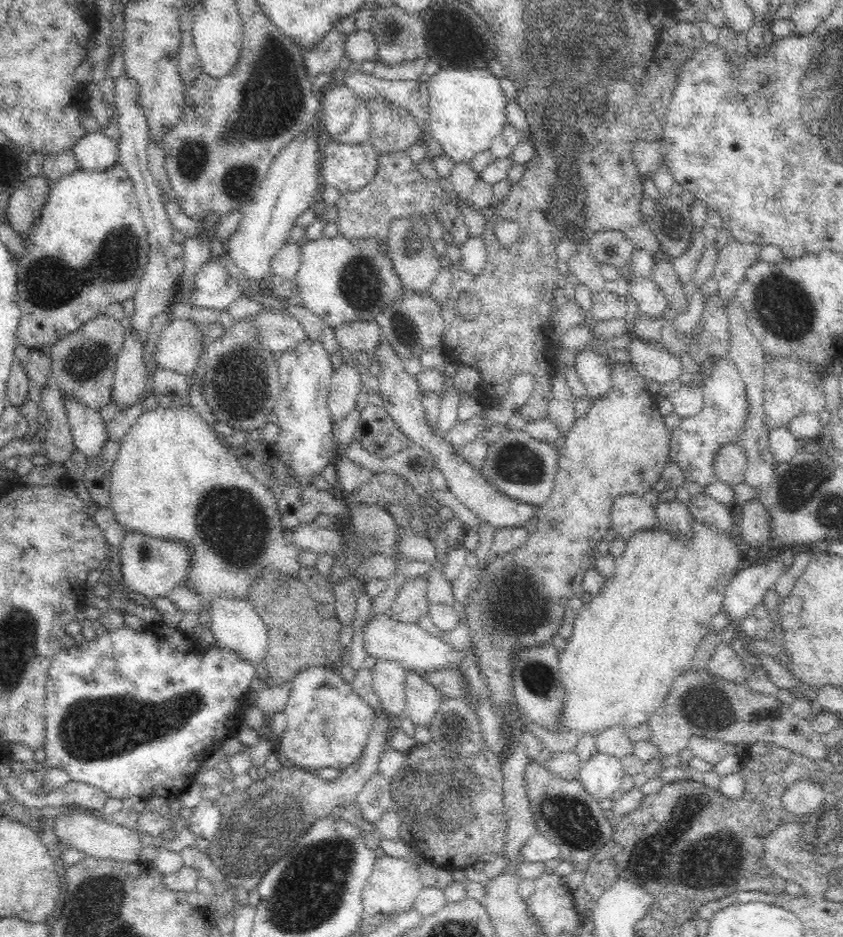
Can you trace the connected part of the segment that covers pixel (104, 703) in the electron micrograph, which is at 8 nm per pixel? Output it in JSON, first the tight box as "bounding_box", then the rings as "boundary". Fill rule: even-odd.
{"bounding_box":[43,623,256,802],"boundary":[[[162,623],[146,625],[141,632],[124,625],[111,633],[100,635],[91,641],[78,642],[76,646],[62,649],[55,654],[50,665],[45,690],[45,744],[46,760],[43,767],[62,769],[70,782],[80,782],[102,790],[109,798],[120,800],[137,796],[145,801],[155,802],[152,796],[154,786],[184,786],[188,788],[195,781],[201,765],[208,759],[212,750],[222,747],[222,743],[234,737],[236,729],[244,724],[243,713],[250,682],[256,678],[256,669],[238,655],[220,647],[212,646],[207,654],[199,643],[184,633],[179,627],[169,628]]]}

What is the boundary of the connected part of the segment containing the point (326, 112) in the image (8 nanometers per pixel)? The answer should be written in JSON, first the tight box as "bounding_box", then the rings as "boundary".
{"bounding_box":[319,85,359,137],"boundary":[[[329,85],[321,94],[319,115],[326,135],[337,137],[347,131],[359,104],[359,96],[346,85]]]}

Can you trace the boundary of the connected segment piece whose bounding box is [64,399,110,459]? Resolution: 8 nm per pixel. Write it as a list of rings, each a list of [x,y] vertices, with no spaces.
[[[70,399],[64,402],[76,450],[82,452],[87,459],[97,457],[110,442],[106,424],[99,414],[78,402],[71,402]]]

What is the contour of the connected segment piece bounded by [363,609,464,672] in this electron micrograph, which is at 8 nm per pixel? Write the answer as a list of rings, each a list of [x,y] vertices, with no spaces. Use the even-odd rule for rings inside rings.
[[[370,610],[371,616],[363,628],[365,649],[367,656],[377,661],[394,661],[400,663],[410,672],[424,672],[450,666],[452,662],[463,660],[464,650],[456,649],[447,644],[444,639],[435,637],[424,631],[418,622],[400,622],[389,615],[389,611],[375,613]]]

